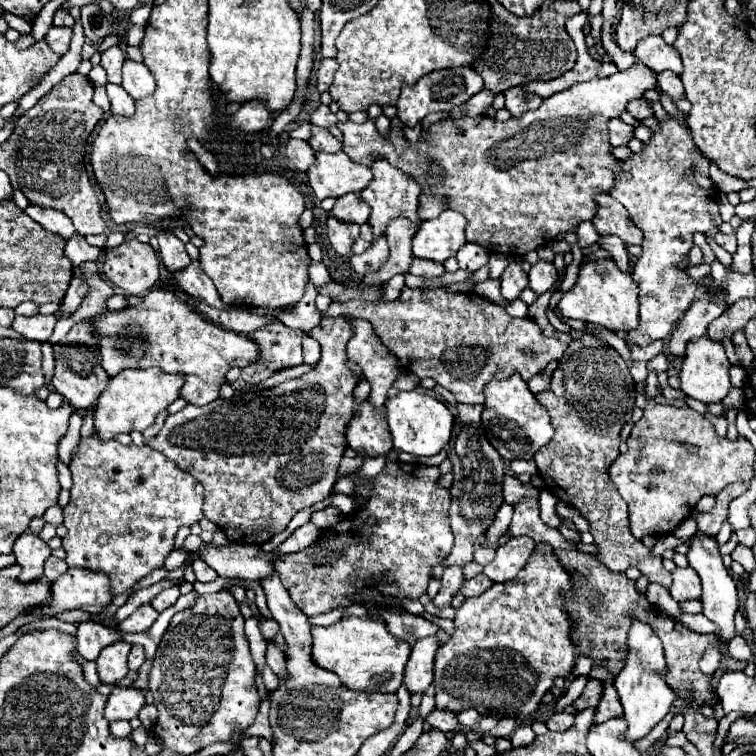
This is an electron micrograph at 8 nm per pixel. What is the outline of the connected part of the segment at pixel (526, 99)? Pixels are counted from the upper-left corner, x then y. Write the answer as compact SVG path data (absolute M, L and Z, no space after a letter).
M522 86L506 90L504 96L506 96L506 108L510 110L512 116L520 116L528 110L536 110L542 104L542 98L538 94L526 92Z

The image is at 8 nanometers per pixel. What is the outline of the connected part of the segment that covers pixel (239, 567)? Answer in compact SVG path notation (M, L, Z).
M190 534L184 540L184 548L192 554L194 550L200 552L200 558L218 572L218 576L226 576L226 578L240 578L240 580L252 580L252 582L260 582L268 576L274 574L274 562L280 558L280 554L276 552L264 552L260 546L254 544L230 544L230 546L212 546L212 544L204 544L198 536Z

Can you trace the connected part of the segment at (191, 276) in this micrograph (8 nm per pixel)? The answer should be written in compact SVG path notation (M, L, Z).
M192 262L188 266L188 270L182 270L180 274L174 274L176 282L180 284L180 288L190 294L192 298L202 298L202 302L206 302L212 308L222 308L222 310L232 310L232 306L224 304L218 296L216 286L212 284L212 280L204 274L204 270L200 268L200 262Z

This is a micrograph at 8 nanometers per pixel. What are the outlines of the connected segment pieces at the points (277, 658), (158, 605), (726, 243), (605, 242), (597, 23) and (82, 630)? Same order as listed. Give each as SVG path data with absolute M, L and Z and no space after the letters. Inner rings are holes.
M270 640L270 642L268 642L268 648L266 648L266 664L268 664L280 678L286 676L286 658L284 658L284 652L276 646L274 640Z
M172 586L172 588L164 590L164 592L160 592L160 594L152 600L152 606L154 606L156 612L162 612L162 610L170 608L178 598L180 598L180 586Z
M716 232L716 234L714 234L714 240L716 240L716 244L722 246L726 252L730 252L730 254L736 252L736 236L734 236L734 234Z
M600 236L598 244L600 244L600 248L604 248L610 254L610 258L616 262L616 266L620 270L624 270L624 272L630 270L630 256L626 252L624 242L620 242L620 238L616 238L616 236Z
M596 14L596 16L590 16L588 20L590 24L590 36L594 38L594 44L596 46L602 46L602 14Z
M92 620L78 624L76 650L84 660L94 660L102 648L114 644L116 640L120 640L120 636L108 626L96 624Z

